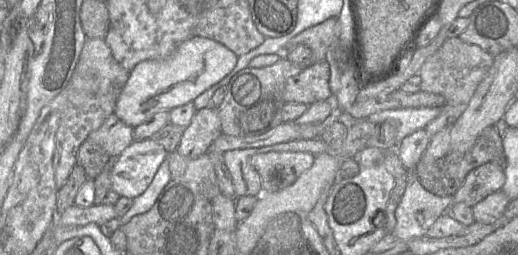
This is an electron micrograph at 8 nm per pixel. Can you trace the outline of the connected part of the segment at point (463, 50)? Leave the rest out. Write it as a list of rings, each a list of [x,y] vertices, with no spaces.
[[[459,37],[447,38],[441,47],[423,63],[419,70],[420,91],[443,95],[446,100],[439,116],[425,127],[430,138],[442,129],[452,127],[468,106],[492,64],[493,55],[477,45],[465,43]]]

